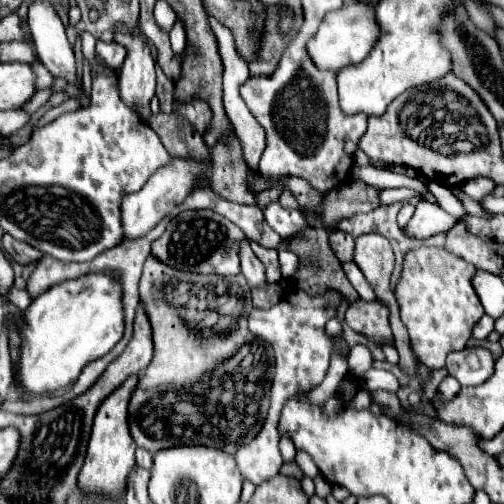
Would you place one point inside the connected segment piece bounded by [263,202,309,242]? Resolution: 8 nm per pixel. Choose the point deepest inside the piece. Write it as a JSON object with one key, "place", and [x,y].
{"place":[287,223]}

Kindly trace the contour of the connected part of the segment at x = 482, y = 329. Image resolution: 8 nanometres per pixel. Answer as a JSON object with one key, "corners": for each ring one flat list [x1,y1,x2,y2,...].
{"corners":[[481,316,481,320,473,326,473,332,471,332,471,340,475,340,475,342,481,342,481,340,485,340,487,336,489,336,489,332,493,332,493,318,491,316]]}

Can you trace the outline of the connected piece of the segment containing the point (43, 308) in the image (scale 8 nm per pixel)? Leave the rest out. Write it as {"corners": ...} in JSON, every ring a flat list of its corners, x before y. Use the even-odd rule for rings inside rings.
{"corners":[[95,272,83,276,79,280,55,284,49,292,37,296,27,310,21,312,19,318,3,320,3,330,9,334,17,330,19,334,19,358,15,362,15,384,19,384,31,398,47,396,55,390,63,390,77,380,81,370,105,356,123,336,123,304,121,304,121,288,117,282,117,274,111,272]]}

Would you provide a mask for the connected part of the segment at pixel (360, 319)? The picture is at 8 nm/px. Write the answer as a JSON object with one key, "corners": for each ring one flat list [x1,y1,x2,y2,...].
{"corners":[[361,298,355,300,345,314,345,322,353,330,373,338,375,342,393,340,393,334,389,328,389,308,381,300,373,300,373,302,367,302]]}

